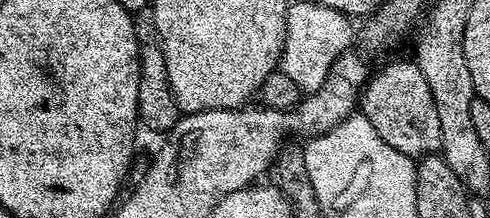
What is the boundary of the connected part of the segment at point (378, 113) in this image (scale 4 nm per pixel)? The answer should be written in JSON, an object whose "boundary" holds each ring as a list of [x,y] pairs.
{"boundary":[[[415,61],[388,62],[380,71],[373,73],[365,83],[358,101],[359,113],[374,124],[374,129],[390,148],[398,148],[413,160],[440,150],[442,123],[438,120],[438,108],[434,104],[434,92],[426,84],[420,67]]]}

